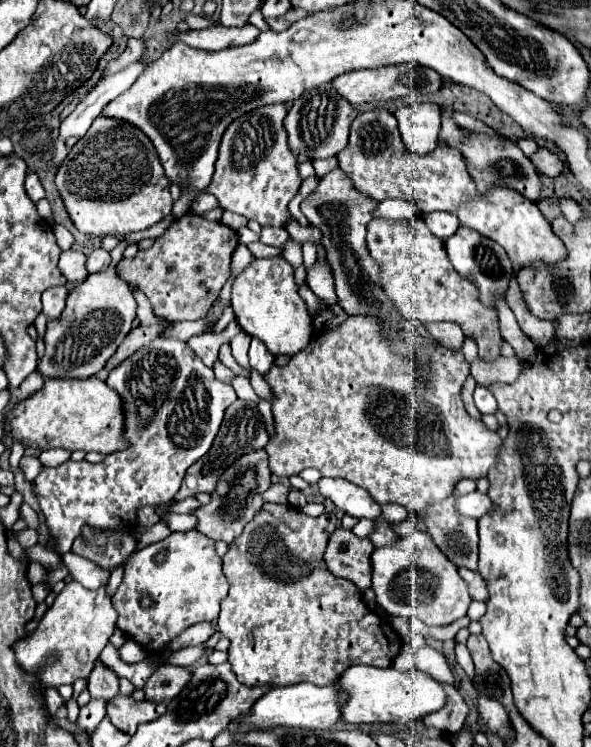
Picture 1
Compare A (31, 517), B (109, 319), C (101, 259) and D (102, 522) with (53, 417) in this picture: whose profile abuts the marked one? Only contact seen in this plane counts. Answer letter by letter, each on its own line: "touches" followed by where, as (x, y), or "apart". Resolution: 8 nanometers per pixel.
A: apart
B: touches (70, 377)
C: apart
D: touches (124, 418)

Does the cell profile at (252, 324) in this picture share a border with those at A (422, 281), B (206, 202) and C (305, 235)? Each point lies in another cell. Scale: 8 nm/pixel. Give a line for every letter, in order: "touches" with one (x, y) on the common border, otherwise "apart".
A: apart
B: apart
C: apart

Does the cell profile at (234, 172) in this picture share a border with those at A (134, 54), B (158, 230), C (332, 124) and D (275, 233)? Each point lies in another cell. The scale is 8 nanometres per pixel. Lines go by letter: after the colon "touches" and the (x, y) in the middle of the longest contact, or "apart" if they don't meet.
A: apart
B: apart
C: touches (287, 135)
D: touches (273, 225)

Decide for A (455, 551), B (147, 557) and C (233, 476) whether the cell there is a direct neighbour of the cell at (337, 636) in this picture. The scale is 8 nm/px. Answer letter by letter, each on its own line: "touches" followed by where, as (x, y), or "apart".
A: apart
B: touches (227, 591)
C: touches (247, 523)

